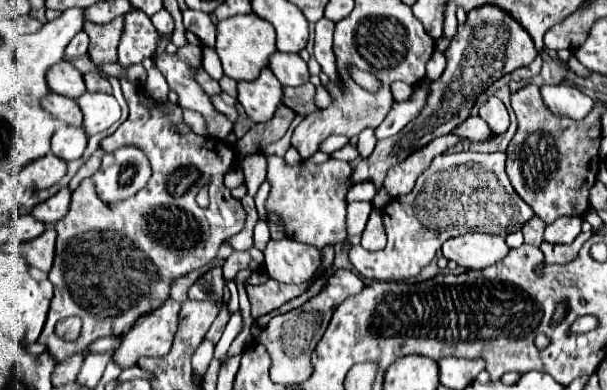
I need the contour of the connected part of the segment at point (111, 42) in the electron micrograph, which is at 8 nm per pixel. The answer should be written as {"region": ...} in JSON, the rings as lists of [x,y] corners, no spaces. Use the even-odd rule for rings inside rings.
{"region":[[[115,17],[105,25],[85,21],[83,31],[89,35],[89,57],[101,67],[105,63],[117,63],[117,45],[125,31],[125,17]]]}

